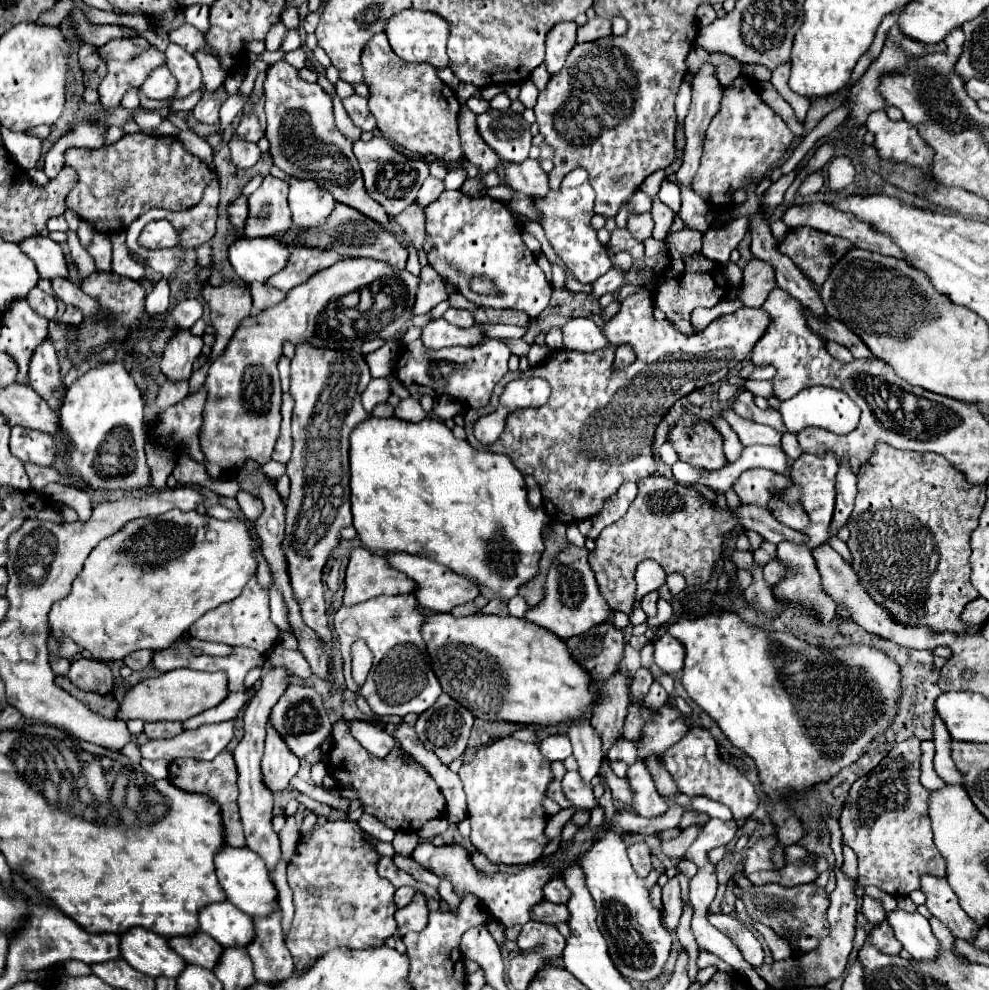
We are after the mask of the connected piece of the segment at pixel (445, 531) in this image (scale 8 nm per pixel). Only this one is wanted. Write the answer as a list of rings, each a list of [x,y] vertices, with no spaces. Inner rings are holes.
[[[369,418],[369,420],[361,422],[351,432],[351,454],[349,456],[351,456],[349,460],[351,460],[353,526],[357,528],[359,540],[363,542],[365,548],[381,550],[381,552],[407,552],[407,554],[431,558],[431,560],[451,568],[453,572],[475,580],[479,584],[479,588],[481,588],[481,594],[487,596],[489,600],[493,600],[493,598],[511,600],[513,596],[517,596],[517,592],[519,592],[519,588],[523,584],[527,584],[529,580],[533,580],[539,574],[539,560],[541,560],[541,554],[545,550],[541,532],[547,526],[549,516],[545,514],[543,508],[529,506],[523,474],[513,466],[513,462],[507,456],[493,454],[489,450],[475,450],[467,440],[457,440],[453,436],[453,432],[441,420],[435,420],[435,418],[425,418],[425,420],[417,422],[417,424],[405,422],[405,420],[399,420],[399,418]],[[497,538],[501,538],[509,550],[501,550],[501,542],[497,542]]]

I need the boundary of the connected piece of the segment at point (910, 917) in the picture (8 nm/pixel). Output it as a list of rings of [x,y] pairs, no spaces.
[[[887,912],[887,922],[895,930],[895,938],[903,944],[913,960],[935,960],[939,956],[939,940],[933,936],[927,918],[923,918],[919,912]]]

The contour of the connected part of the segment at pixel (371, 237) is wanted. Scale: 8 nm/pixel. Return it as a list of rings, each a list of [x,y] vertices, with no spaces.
[[[335,204],[335,210],[323,224],[323,232],[309,232],[303,244],[315,246],[315,248],[335,248],[341,256],[349,256],[349,258],[353,256],[353,258],[381,260],[381,262],[391,264],[397,270],[403,270],[407,262],[407,250],[391,234],[387,234],[381,224],[377,224],[371,218],[367,220],[367,216],[363,216],[361,212],[343,204]]]

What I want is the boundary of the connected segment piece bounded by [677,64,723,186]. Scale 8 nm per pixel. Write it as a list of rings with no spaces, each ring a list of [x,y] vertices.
[[[705,64],[701,72],[693,80],[693,102],[691,110],[685,118],[685,160],[681,170],[677,172],[677,178],[681,184],[689,186],[697,168],[699,168],[699,158],[703,152],[703,140],[705,140],[705,130],[719,110],[723,87],[714,75],[714,66]]]

